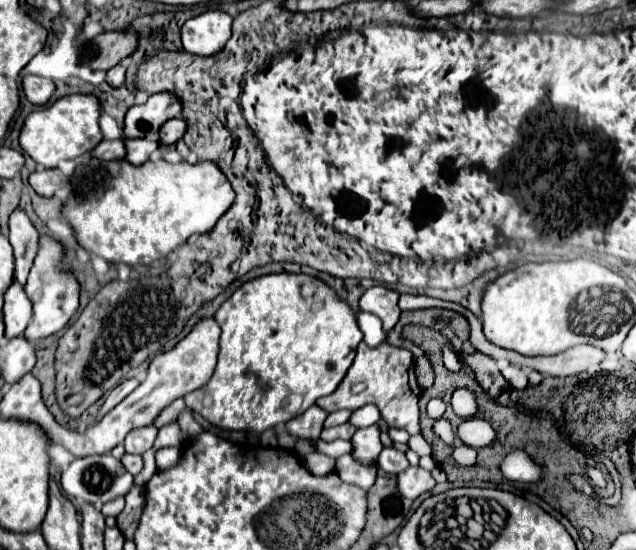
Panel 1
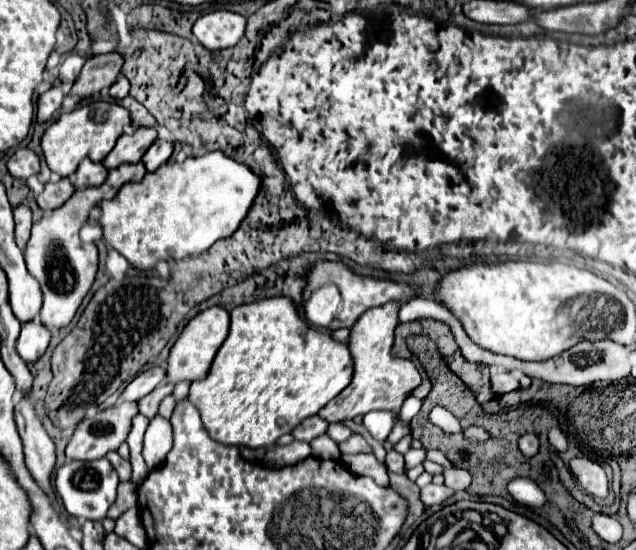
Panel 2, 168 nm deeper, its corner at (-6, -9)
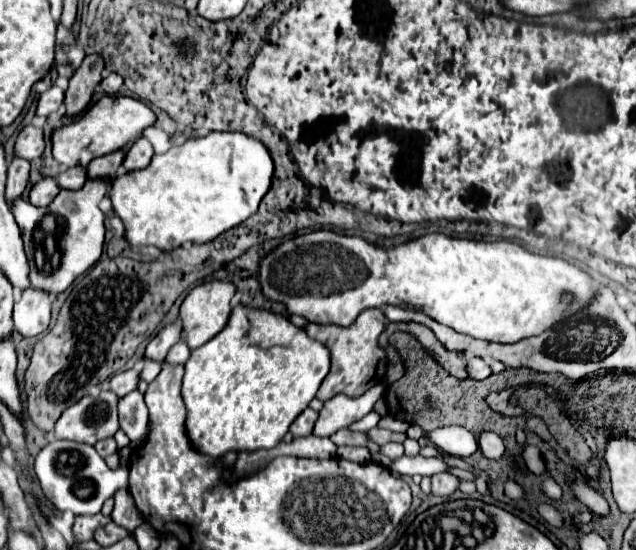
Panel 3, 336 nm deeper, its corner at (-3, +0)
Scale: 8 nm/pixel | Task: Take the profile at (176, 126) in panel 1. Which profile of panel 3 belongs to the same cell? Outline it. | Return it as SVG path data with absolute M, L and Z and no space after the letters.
M140 137L140 141L134 141L132 147L128 149L128 155L124 159L124 169L126 171L134 171L134 169L144 169L150 165L154 151L152 151L152 143L146 137Z

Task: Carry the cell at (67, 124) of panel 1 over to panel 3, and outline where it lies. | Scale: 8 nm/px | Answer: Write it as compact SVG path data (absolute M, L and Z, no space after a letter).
M104 95L86 113L82 113L80 119L74 119L72 123L52 131L52 155L66 167L76 167L78 163L86 167L92 159L134 143L138 133L150 127L154 119L154 113L138 99L124 95Z

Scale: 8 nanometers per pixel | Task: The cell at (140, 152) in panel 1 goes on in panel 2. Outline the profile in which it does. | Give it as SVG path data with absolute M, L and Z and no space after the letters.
M141 162L131 164L131 166L119 166L109 172L107 180L99 188L85 188L85 190L75 190L73 196L59 208L55 208L49 216L43 216L41 220L33 222L31 236L25 244L25 262L29 272L39 280L41 292L43 292L43 308L41 308L41 322L49 328L61 328L67 326L77 308L81 306L85 294L89 292L97 266L99 266L99 250L95 244L85 244L79 238L81 226L89 218L89 210L99 206L101 200L113 198L119 188L127 182L141 180L145 176L145 166Z

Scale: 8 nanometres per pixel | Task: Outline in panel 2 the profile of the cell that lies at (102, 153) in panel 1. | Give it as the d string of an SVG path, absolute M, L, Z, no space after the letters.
M89 158L83 160L75 172L73 186L83 188L83 186L99 186L107 178L107 168L101 162L91 162Z

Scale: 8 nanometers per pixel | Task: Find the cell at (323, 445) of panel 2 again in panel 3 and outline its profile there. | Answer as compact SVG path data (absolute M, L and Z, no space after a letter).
M382 385L372 387L366 395L358 397L358 399L348 399L346 395L336 395L334 399L324 403L324 409L318 413L318 421L314 425L312 435L316 437L330 437L339 429L348 427L350 423L354 423L356 419L364 417L366 413L370 413L372 403L384 393Z

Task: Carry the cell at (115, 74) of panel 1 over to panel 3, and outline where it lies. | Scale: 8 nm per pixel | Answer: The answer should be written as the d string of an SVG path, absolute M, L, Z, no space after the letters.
M106 73L104 79L102 79L102 83L100 83L100 87L108 95L116 95L120 91L120 87L122 87L122 77L118 73Z

